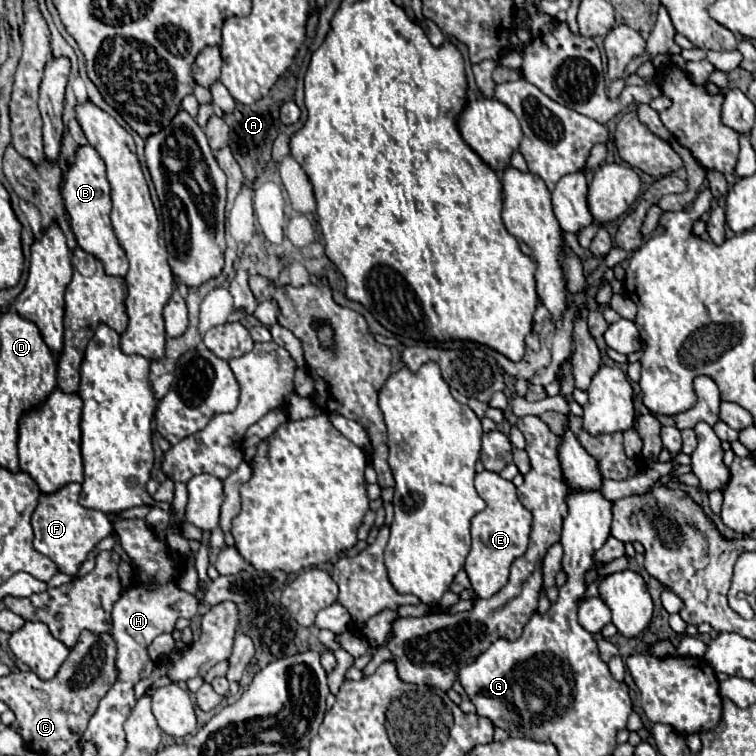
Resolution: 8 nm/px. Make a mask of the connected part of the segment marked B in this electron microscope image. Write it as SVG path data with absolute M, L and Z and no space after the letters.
M90 145L78 147L76 161L70 165L70 169L66 173L62 197L64 197L64 205L70 213L70 225L76 235L78 245L86 253L94 255L104 265L106 275L124 277L128 271L128 259L124 255L124 249L120 247L120 243L116 241L116 235L114 235L114 229L110 223L112 201L110 201L110 185L106 179L106 165Z

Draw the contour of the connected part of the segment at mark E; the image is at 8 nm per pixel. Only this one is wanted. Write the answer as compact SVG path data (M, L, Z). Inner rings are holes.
M478 473L476 491L486 501L486 509L472 519L472 549L466 557L464 569L476 595L480 599L488 599L508 583L512 561L526 553L532 529L532 513L518 501L514 483L502 479L498 473Z

